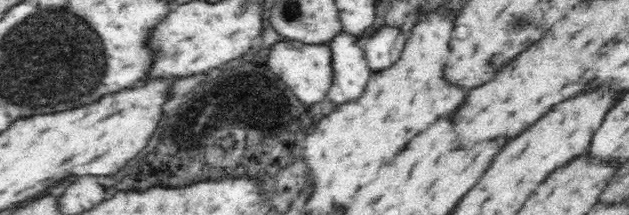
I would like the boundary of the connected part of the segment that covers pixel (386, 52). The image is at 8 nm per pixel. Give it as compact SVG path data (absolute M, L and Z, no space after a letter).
M381 28L365 44L365 55L371 73L391 68L403 52L407 38L397 28Z

